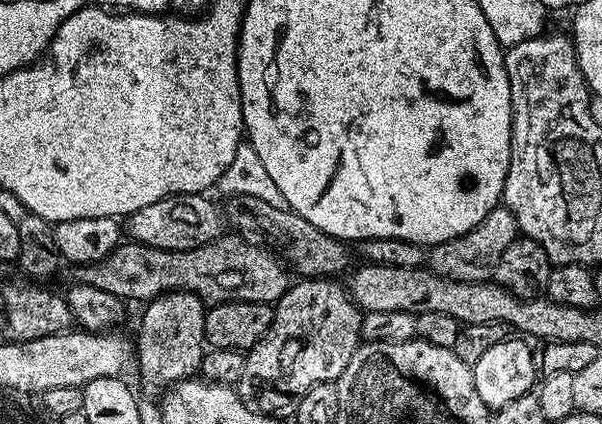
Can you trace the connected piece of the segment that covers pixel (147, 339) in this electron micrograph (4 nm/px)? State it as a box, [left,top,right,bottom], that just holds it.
[135,290,207,393]

